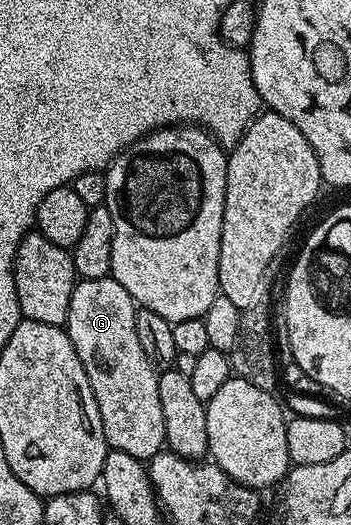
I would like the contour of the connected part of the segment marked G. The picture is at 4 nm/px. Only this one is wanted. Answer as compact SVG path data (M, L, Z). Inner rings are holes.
M111 276L79 280L69 298L65 331L73 342L73 350L77 350L77 358L81 358L81 366L85 366L89 386L97 398L97 410L101 410L101 426L105 430L108 449L116 448L147 462L152 456L164 451L167 439L165 417L161 414L161 398L157 394L159 372L156 365L145 358L145 350L141 350L141 341L137 338L136 311L137 305L129 290L125 290L125 286L121 286L121 282Z

